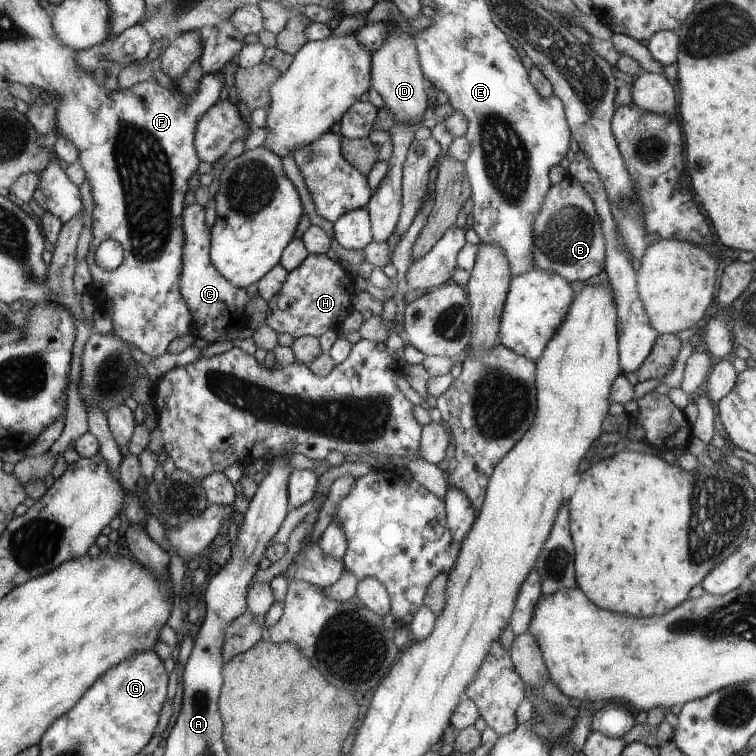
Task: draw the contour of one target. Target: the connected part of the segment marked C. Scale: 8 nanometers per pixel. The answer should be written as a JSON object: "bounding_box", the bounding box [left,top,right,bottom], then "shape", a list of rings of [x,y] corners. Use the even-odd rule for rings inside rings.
{"bounding_box":[180,203,249,344],"shape":[[[197,203],[189,204],[189,206],[184,207],[182,213],[184,228],[184,266],[180,274],[180,294],[181,298],[188,304],[189,310],[193,310],[193,324],[199,326],[199,328],[197,328],[197,334],[199,334],[198,338],[205,340],[209,344],[223,342],[224,340],[235,342],[235,337],[239,330],[242,331],[244,329],[241,324],[243,320],[243,306],[247,304],[249,298],[245,292],[245,287],[237,288],[237,286],[233,286],[231,282],[227,282],[211,264],[209,258],[210,229],[205,225],[203,214],[204,207],[199,206]]]}

